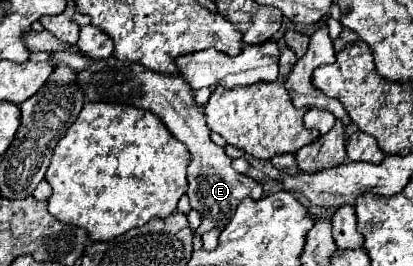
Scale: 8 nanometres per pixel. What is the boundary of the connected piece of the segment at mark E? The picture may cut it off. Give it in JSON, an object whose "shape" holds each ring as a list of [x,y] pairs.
{"shape":[[[114,56],[106,60],[90,60],[86,70],[76,72],[76,84],[84,92],[88,102],[112,102],[112,104],[132,104],[154,112],[168,130],[188,146],[192,162],[188,166],[188,198],[190,206],[200,212],[202,224],[194,230],[196,236],[210,232],[210,228],[226,228],[234,208],[248,196],[262,196],[262,184],[250,176],[238,174],[230,166],[230,158],[224,148],[210,140],[210,130],[206,126],[204,108],[194,104],[194,90],[174,74],[160,74],[142,68],[142,64],[126,64]]]}

